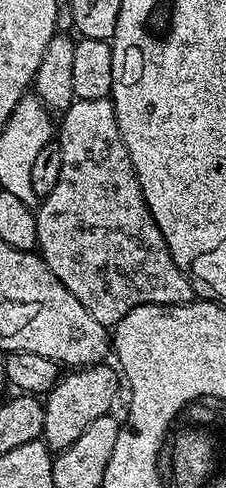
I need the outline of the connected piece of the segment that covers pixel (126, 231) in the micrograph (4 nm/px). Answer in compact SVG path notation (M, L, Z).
M110 97L74 100L65 113L61 114L60 124L56 129L56 140L61 152L60 179L56 179L56 187L52 187L52 191L47 197L41 198L36 209L38 218L38 244L36 249L42 262L52 271L52 275L56 275L56 279L60 279L60 283L64 283L64 287L68 287L68 291L72 291L72 295L76 295L76 299L80 299L80 303L84 303L84 307L88 307L88 315L92 315L92 319L96 319L96 323L107 327L117 325L120 319L124 319L124 315L128 315L128 311L132 311L132 307L140 307L141 305L183 305L195 300L195 282L191 280L186 270L176 263L176 259L172 259L172 251L168 251L168 243L164 243L164 235L160 235L160 227L156 227L156 219L152 219L152 211L148 211L148 203L144 203L144 195L140 191L140 179L132 167L128 147L124 147L124 139L120 135L120 127L116 123L113 100Z

